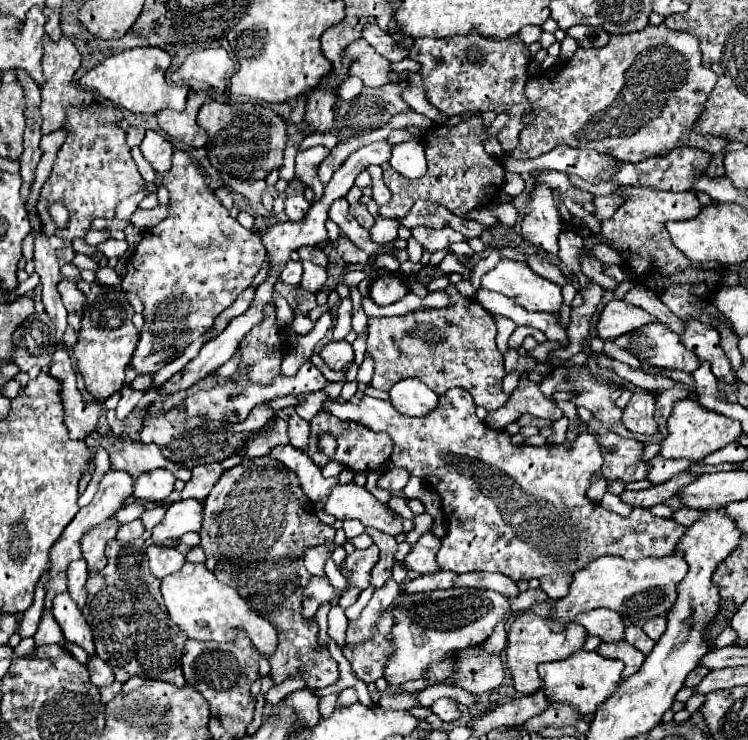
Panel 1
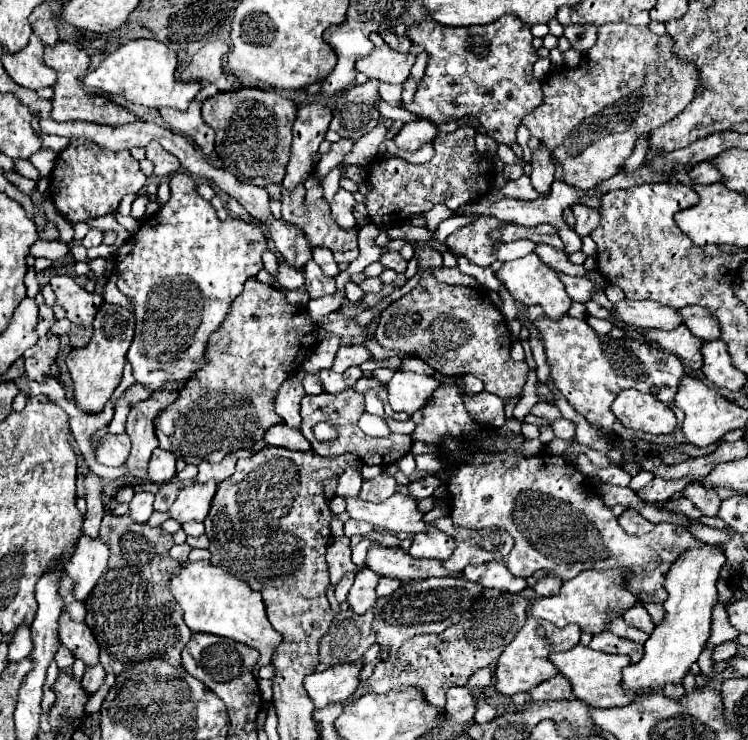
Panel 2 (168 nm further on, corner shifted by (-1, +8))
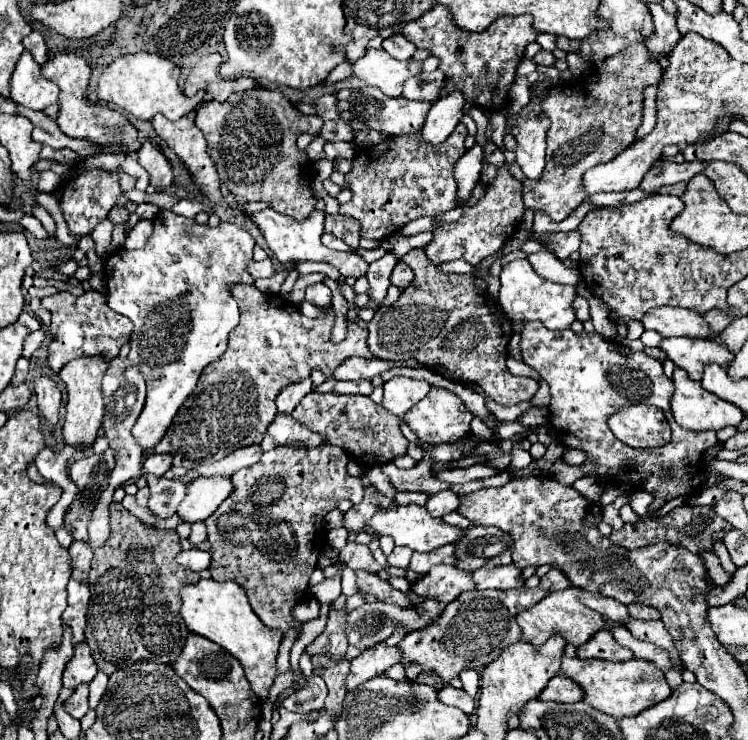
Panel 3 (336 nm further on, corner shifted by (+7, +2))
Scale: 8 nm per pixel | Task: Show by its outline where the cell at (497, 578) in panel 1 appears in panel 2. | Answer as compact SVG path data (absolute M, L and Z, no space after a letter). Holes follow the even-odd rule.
M487 562L487 564L467 568L463 572L463 576L467 580L481 582L485 588L497 588L497 590L511 592L511 594L517 594L517 592L527 588L525 578L513 576L501 562Z

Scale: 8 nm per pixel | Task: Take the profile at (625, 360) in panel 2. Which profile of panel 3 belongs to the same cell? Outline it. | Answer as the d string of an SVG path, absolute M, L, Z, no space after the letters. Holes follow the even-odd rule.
M525 322L525 330L521 332L521 354L523 354L523 362L529 364L531 368L535 368L541 378L549 384L551 388L551 404L549 404L549 424L553 426L559 442L563 442L567 448L577 448L581 452L587 454L583 464L593 464L593 472L591 476L599 476L599 478L617 478L619 484L627 484L627 486L635 486L641 488L645 492L649 492L653 496L653 502L649 506L647 516L655 516L657 510L661 510L669 500L679 498L679 496L689 496L693 492L697 492L703 486L701 480L701 472L705 472L705 464L701 464L703 454L707 448L711 448L717 442L717 432L713 430L703 430L703 432L691 432L691 430L683 430L673 414L671 414L671 396L673 396L673 382L663 374L663 364L645 356L643 352L633 352L627 346L619 344L619 342L607 342L603 336L599 336L597 332L587 334L575 334L573 330L561 330L561 332L551 332L545 328L543 322ZM633 404L651 404L657 406L659 410L663 410L665 418L671 424L673 430L673 438L669 444L661 446L661 448L651 448L651 450L637 450L631 448L627 444L623 444L621 440L617 440L613 436L613 432L607 426L607 420L619 412L625 406L633 406Z

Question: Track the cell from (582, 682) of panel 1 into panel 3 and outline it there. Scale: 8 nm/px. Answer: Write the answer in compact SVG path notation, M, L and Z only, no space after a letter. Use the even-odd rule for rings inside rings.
M563 656L561 674L575 680L583 690L583 702L595 706L597 710L621 720L629 716L637 716L639 712L663 702L671 696L671 688L663 676L663 672L647 662L647 660L627 660L627 662L607 662L607 660L581 660L581 658L567 658Z

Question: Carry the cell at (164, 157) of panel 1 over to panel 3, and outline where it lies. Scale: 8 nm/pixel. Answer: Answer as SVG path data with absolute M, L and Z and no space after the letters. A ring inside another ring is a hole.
M145 142L139 150L139 164L149 172L151 176L151 186L155 186L157 190L165 190L173 184L173 174L171 174L171 166L167 162L167 158L161 154L161 150L151 144Z

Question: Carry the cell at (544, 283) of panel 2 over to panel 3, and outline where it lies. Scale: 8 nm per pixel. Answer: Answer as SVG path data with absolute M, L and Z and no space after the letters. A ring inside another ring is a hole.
M513 260L503 266L501 270L501 290L499 290L499 304L503 312L513 320L541 320L551 330L565 330L575 320L573 300L575 300L575 286L553 284L539 278L533 266L527 260Z

